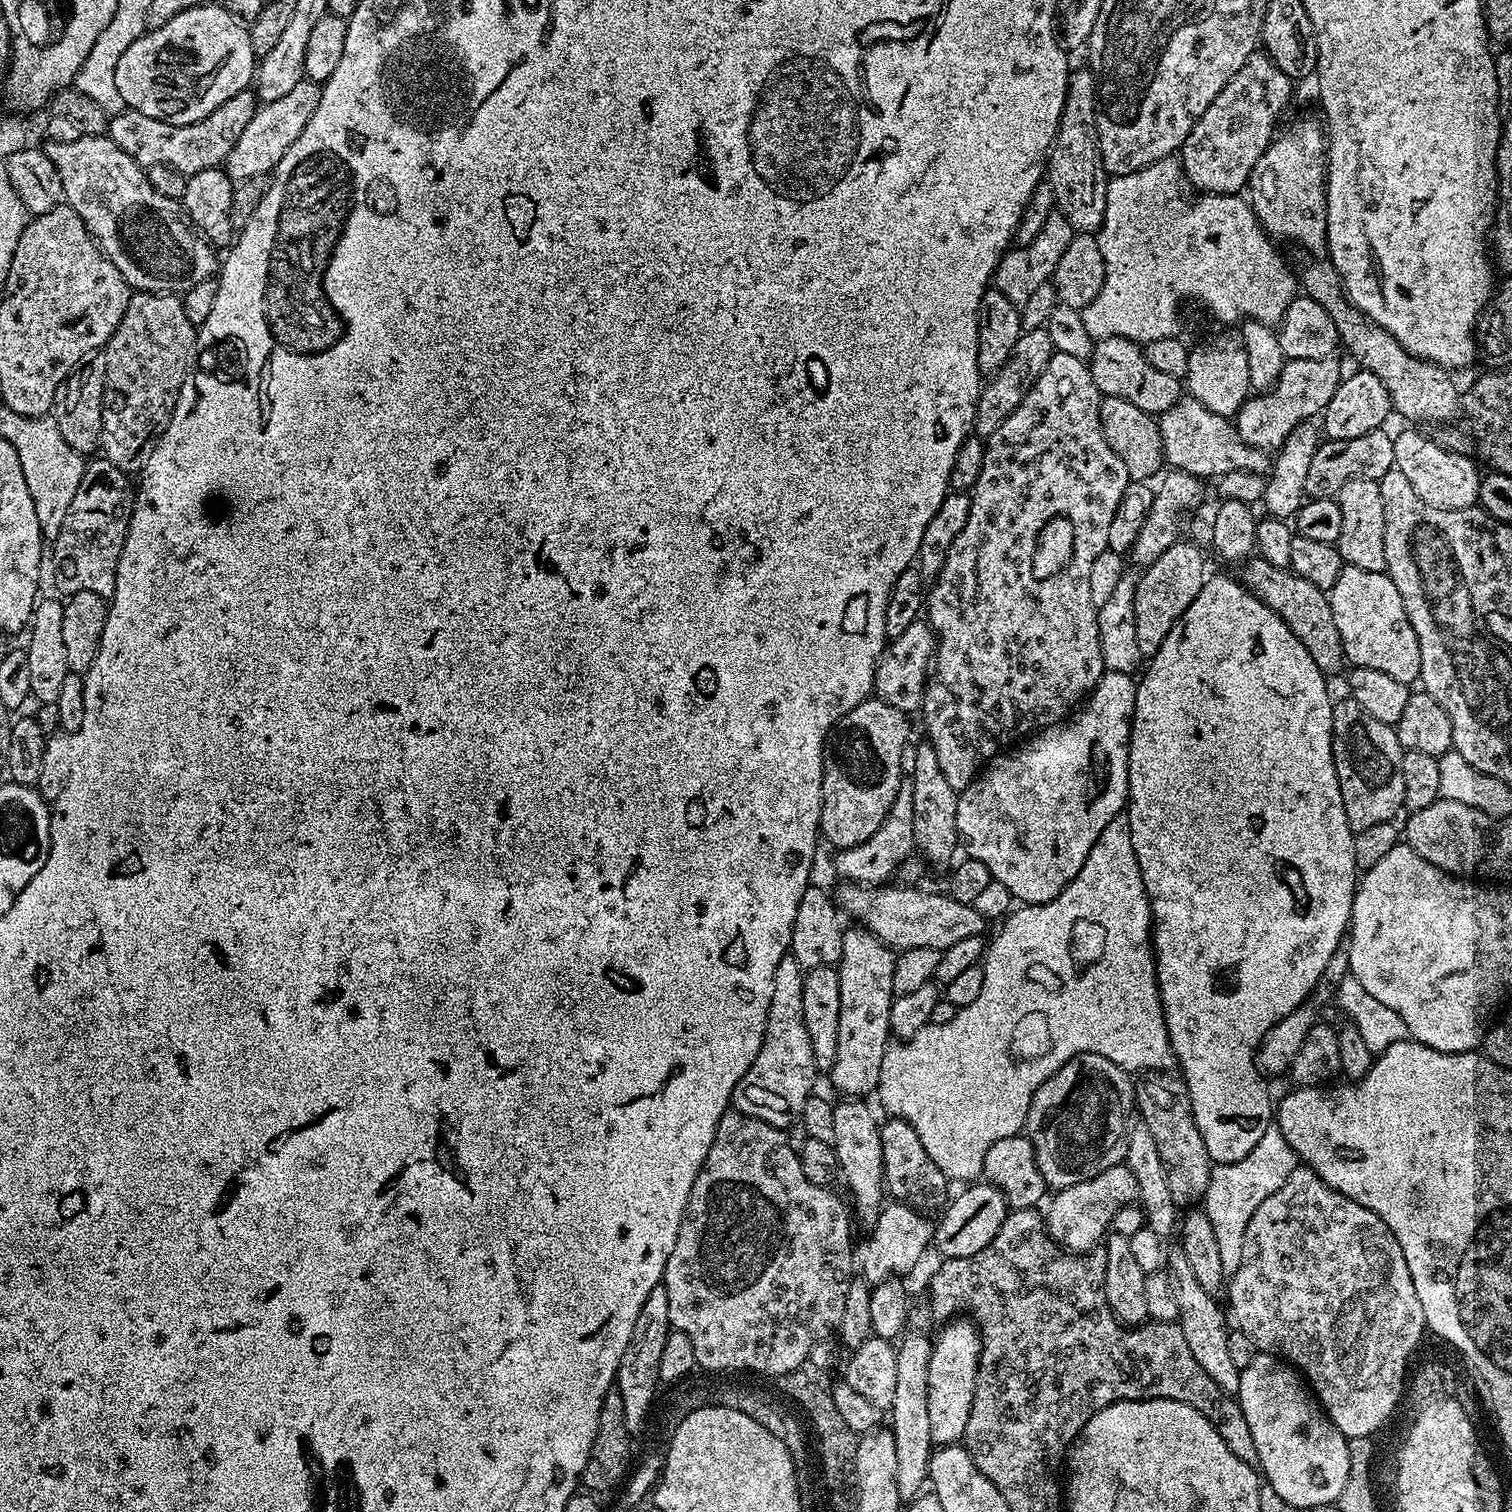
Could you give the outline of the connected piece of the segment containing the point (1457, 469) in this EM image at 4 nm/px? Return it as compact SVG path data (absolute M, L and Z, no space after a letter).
M1397 431L1394 436L1396 468L1402 470L1410 486L1414 486L1414 494L1418 494L1426 506L1438 506L1438 510L1462 510L1477 503L1482 472L1476 469L1477 461L1469 456L1451 452L1420 432Z

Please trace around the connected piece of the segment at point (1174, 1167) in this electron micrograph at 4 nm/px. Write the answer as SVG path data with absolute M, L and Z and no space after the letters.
M1168 1070L1145 1071L1134 1084L1134 1108L1158 1146L1173 1202L1177 1209L1188 1210L1203 1201L1214 1165L1206 1150L1206 1142L1202 1142L1202 1134L1194 1122L1188 1088L1179 1075L1172 1074Z

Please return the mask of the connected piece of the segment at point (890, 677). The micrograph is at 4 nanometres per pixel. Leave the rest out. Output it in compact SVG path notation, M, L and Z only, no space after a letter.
M921 618L910 622L907 630L902 630L898 638L885 643L884 652L878 658L872 682L875 699L886 702L886 706L894 706L894 710L905 714L919 713L924 687L928 685L932 657L935 654L936 633L928 625L927 619Z

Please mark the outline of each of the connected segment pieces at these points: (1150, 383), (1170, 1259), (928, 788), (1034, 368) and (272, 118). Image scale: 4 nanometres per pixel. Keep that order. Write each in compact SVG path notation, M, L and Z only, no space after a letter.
M1115 336L1095 341L1087 365L1094 378L1094 386L1101 397L1126 398L1126 402L1131 402L1133 406L1153 414L1170 410L1170 406L1174 406L1174 402L1178 402L1181 398L1182 381L1170 378L1170 374L1154 370L1154 366L1146 362L1143 347L1133 340Z
M1172 1246L1172 1249L1170 1247L1167 1249L1166 1271L1170 1278L1170 1286L1174 1289L1174 1299L1178 1301L1178 1314L1180 1315L1178 1323L1182 1334L1186 1334L1186 1343L1190 1346L1190 1354L1194 1354L1194 1359L1198 1361L1198 1366L1202 1366L1202 1370L1206 1370L1206 1374L1210 1374L1210 1378L1214 1378L1214 1382L1218 1382L1218 1386L1222 1391L1236 1394L1239 1390L1241 1371L1237 1366L1234 1366L1233 1360L1230 1359L1229 1347L1227 1346L1230 1320L1226 1315L1225 1309L1222 1304L1222 1309L1220 1309L1220 1304L1216 1301L1217 1297L1213 1293L1202 1290L1197 1276L1195 1276L1190 1267L1190 1262L1186 1262L1186 1254L1178 1246Z
M921 742L916 749L914 748L910 752L910 758L914 762L914 774L910 778L912 782L910 840L916 843L917 850L921 852L919 855L925 861L928 859L932 864L944 864L955 854L956 844L958 848L960 840L958 802L956 801L958 794L942 775L942 770L938 767L938 754L934 754L934 746L927 742Z
M1047 327L1035 328L1029 332L1021 331L1018 342L1014 342L1014 350L1010 354L1010 358L997 372L992 373L990 379L980 389L980 397L970 425L971 431L975 435L987 438L994 434L994 430L998 430L1000 423L1014 412L1022 402L1022 398L1026 398L1026 394L1030 390L1030 386L1034 386L1038 374L1042 374L1042 370L1046 370L1046 362L1050 362L1053 351Z
M305 78L298 82L298 86L294 86L294 90L278 98L278 102L261 103L257 107L254 118L250 118L246 130L242 130L242 138L234 142L234 150L230 150L226 161L226 171L233 182L268 176L275 169L276 163L284 157L286 150L290 150L290 146L294 146L298 134L302 134L310 122L320 101L320 90L321 85Z

